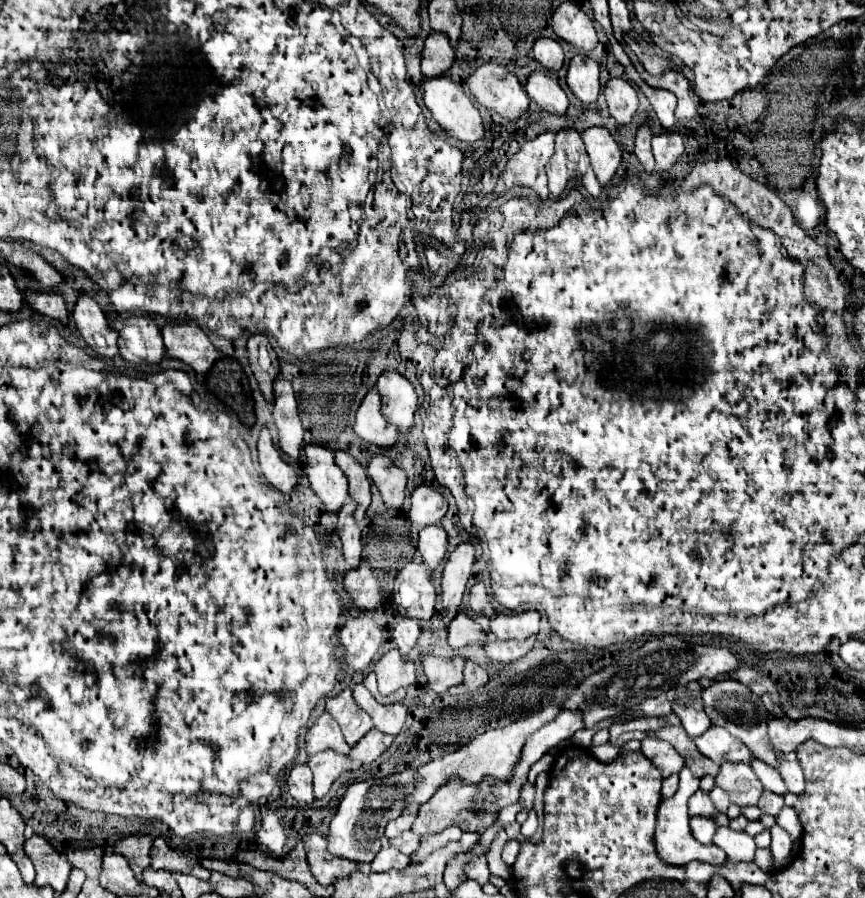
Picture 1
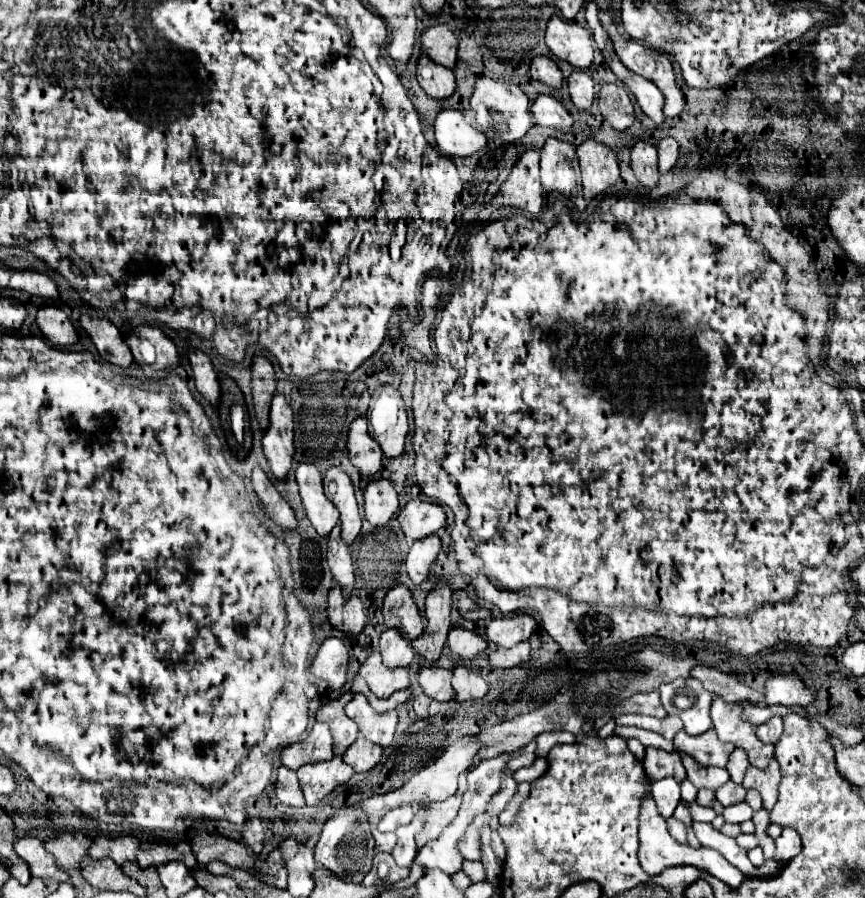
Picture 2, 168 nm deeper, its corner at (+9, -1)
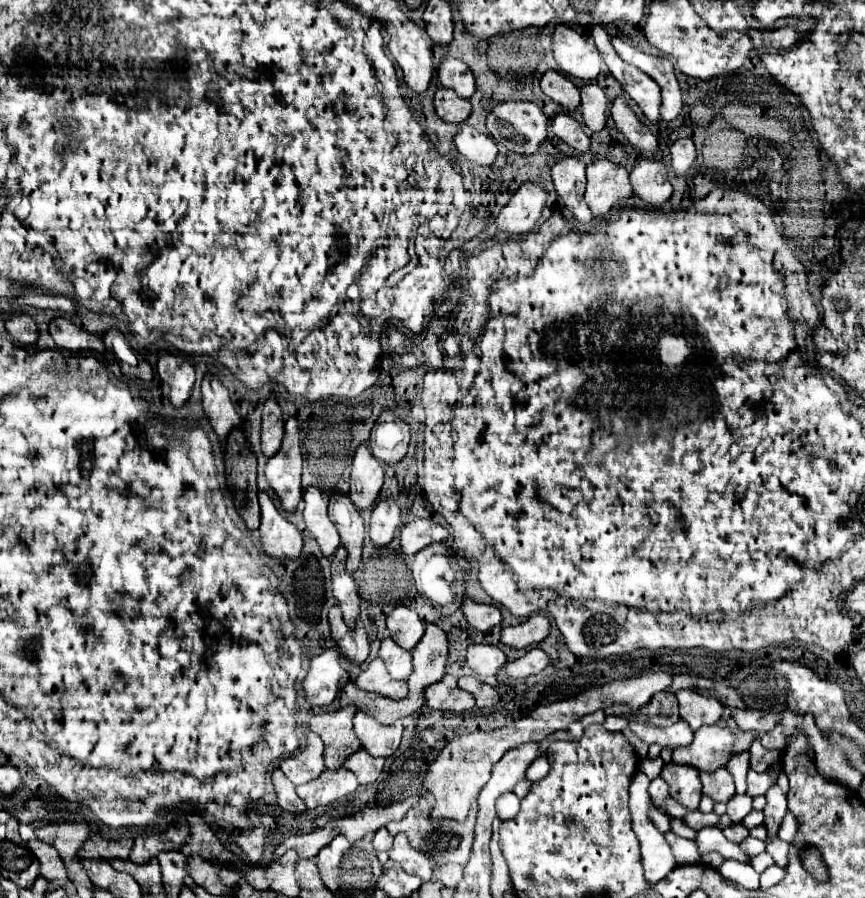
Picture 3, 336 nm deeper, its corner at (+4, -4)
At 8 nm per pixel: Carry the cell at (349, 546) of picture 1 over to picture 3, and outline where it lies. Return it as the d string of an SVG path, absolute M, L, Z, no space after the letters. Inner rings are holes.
M340 546L332 558L332 592L336 604L342 610L346 626L354 628L360 616L360 596L352 574L344 566L346 566L346 550Z

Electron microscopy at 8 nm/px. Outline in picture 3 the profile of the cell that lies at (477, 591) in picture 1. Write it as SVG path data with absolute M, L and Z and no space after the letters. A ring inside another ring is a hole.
M464 598L462 610L464 610L468 622L480 632L488 632L488 630L500 626L500 622L502 622L502 614L496 606L480 606L480 604Z

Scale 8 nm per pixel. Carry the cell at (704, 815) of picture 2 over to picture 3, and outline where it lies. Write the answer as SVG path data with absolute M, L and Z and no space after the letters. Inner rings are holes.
M670 798L670 800L664 802L664 810L666 810L666 814L668 814L670 818L682 818L684 814L688 814L688 810L686 810L680 802L676 802L674 798Z

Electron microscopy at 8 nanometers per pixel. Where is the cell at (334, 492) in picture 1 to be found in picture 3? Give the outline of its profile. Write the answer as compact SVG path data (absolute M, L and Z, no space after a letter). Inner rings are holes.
M310 486L304 492L304 512L302 514L304 514L306 528L318 542L322 554L326 558L332 558L340 546L340 538L338 538L336 526L328 518L328 496L322 490Z

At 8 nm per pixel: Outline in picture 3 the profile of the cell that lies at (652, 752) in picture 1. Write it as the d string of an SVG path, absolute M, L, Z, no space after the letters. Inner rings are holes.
M670 762L664 766L660 778L670 786L670 796L674 800L678 800L688 810L698 810L702 798L702 784L696 768Z

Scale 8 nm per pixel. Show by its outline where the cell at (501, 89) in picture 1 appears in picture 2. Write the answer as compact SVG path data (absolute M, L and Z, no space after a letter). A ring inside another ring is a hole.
M477 77L475 87L473 87L473 95L469 99L469 107L475 115L477 125L483 131L495 133L503 141L519 141L529 131L529 127L533 125L527 95L515 83L509 83L509 81L503 81L503 79Z

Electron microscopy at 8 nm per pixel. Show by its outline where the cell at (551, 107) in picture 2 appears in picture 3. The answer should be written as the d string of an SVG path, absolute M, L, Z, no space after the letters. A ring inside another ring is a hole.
M558 114L552 118L552 132L566 142L568 146L572 146L578 152L590 152L590 138L584 132L582 124L576 122L570 114Z

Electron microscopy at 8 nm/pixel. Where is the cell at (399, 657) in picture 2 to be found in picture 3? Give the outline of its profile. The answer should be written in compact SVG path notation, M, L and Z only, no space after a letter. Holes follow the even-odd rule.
M384 638L380 642L380 650L378 650L378 658L384 660L388 672L396 678L396 680L406 680L412 672L412 654L402 650L392 638Z

